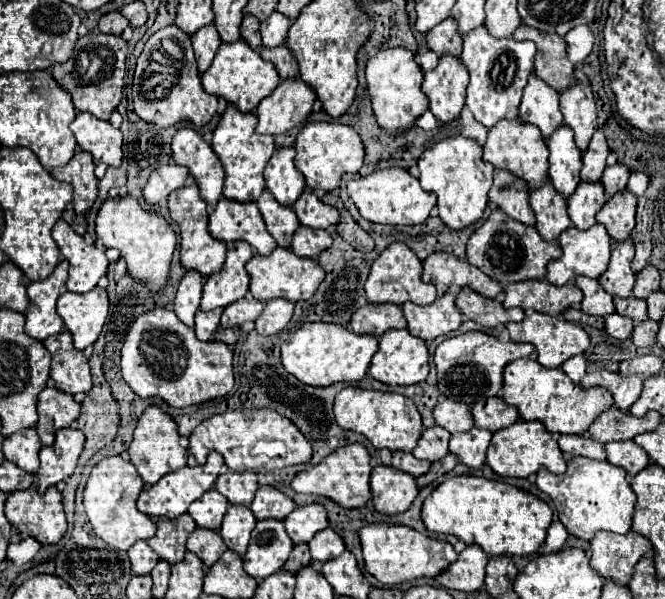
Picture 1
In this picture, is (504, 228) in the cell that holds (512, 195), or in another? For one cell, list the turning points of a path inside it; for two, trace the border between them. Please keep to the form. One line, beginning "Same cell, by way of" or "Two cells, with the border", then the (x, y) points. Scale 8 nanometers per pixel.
Two cells, with the border (497, 209), (503, 211), (507, 215), (507, 218), (514, 219), (514, 221), (517, 221), (518, 223), (523, 223), (527, 226), (535, 226)

